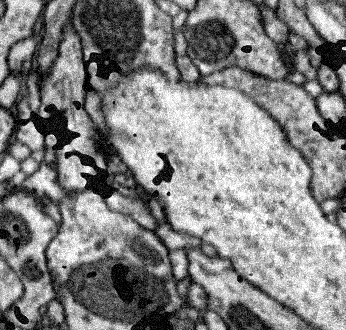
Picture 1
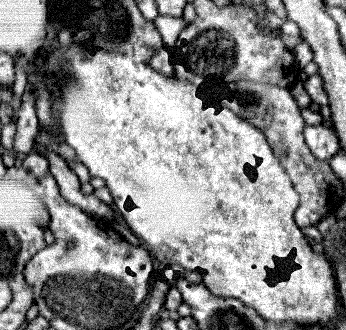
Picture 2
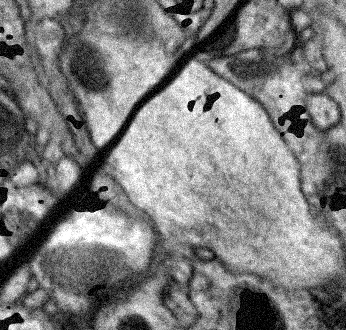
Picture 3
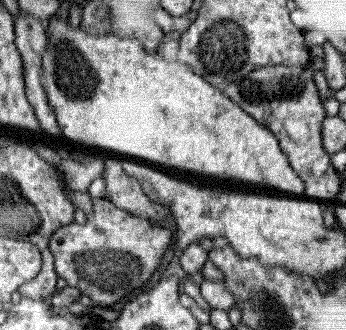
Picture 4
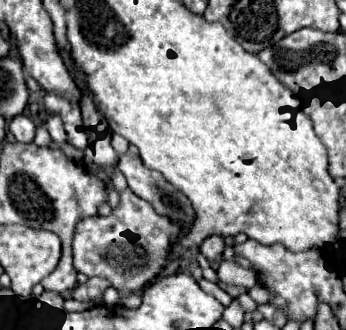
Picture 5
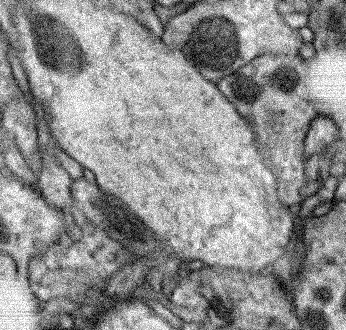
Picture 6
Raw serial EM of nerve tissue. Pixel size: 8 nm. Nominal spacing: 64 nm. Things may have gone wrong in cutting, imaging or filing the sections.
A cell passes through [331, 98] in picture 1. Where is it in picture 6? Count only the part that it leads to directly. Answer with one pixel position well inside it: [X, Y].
[325, 132]

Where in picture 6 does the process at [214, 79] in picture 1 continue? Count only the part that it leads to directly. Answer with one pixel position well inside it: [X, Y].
[274, 94]

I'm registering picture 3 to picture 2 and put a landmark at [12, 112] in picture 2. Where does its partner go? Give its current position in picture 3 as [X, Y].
[43, 117]

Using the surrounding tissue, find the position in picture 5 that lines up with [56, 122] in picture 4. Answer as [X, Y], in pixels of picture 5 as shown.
[87, 74]

